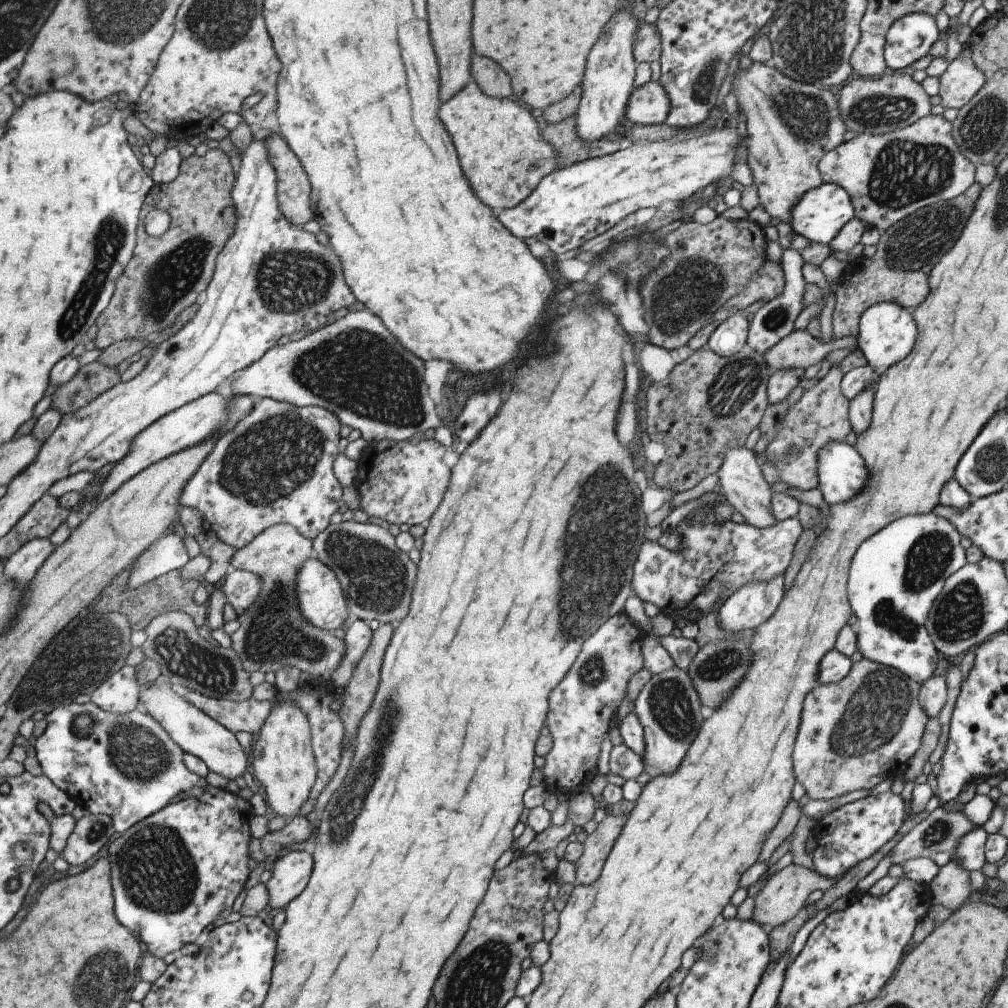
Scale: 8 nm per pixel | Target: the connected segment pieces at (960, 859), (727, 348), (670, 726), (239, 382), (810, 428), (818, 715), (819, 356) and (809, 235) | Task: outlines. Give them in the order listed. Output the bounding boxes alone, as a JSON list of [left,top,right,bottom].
[[951,827,987,872],[706,311,748,357],[632,666,704,775],[230,309,451,447],[759,365,849,490],[792,659,928,800],[761,330,857,371],[788,183,853,245]]

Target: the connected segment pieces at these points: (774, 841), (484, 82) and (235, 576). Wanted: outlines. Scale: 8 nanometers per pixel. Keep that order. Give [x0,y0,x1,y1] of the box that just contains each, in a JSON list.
[[754,800,800,863],[471,56,511,98],[221,569,262,616]]

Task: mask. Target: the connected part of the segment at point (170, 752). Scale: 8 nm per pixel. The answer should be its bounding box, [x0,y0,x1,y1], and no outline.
[34,701,206,834]

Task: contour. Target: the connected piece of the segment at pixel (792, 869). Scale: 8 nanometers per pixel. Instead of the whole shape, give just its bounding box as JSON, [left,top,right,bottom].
[751,863,841,930]

